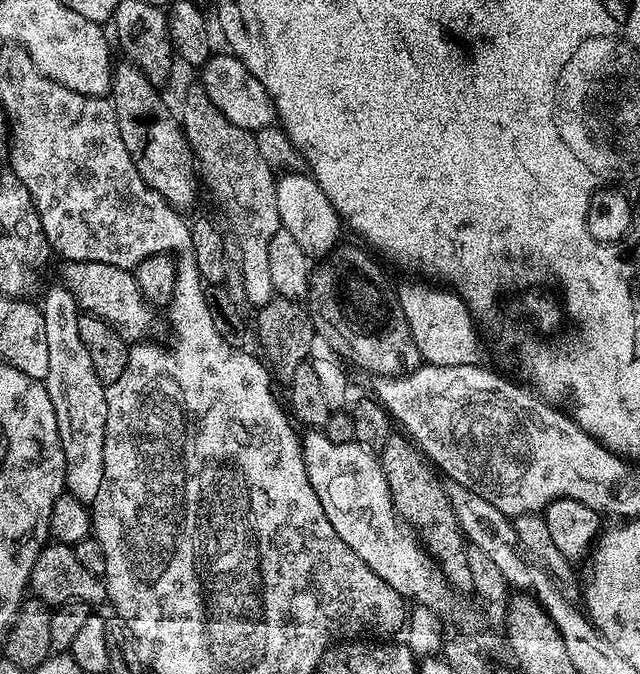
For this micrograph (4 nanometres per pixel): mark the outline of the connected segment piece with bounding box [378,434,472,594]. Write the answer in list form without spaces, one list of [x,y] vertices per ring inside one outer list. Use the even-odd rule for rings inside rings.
[[[393,434],[378,449],[378,459],[382,466],[382,474],[386,474],[386,486],[390,486],[396,515],[419,536],[424,549],[439,564],[449,586],[463,594],[471,593],[469,564],[466,563],[467,543],[458,526],[458,518],[454,518],[450,498],[446,498],[441,473],[416,444],[404,434]]]

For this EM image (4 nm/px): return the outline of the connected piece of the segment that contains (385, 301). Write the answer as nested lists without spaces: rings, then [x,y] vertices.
[[[341,243],[313,267],[308,277],[306,311],[308,315],[316,312],[312,326],[317,337],[323,340],[324,336],[341,361],[352,359],[372,376],[404,376],[420,367],[420,351],[410,334],[406,314],[402,314],[397,289],[388,285],[383,270],[360,248]]]

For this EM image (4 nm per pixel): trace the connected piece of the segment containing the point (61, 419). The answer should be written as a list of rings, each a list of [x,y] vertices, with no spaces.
[[[56,282],[53,288],[45,290],[44,301],[39,301],[38,307],[42,322],[46,322],[46,350],[50,354],[50,366],[42,383],[50,394],[50,402],[54,402],[54,414],[58,418],[58,438],[65,459],[64,487],[67,495],[90,506],[102,487],[106,386],[94,374],[90,354],[82,343],[82,334],[78,334],[82,311],[71,290]]]

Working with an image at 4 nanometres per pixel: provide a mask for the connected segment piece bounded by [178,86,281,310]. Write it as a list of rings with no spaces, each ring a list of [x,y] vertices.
[[[195,86],[184,96],[184,105],[178,108],[178,119],[184,129],[184,137],[188,140],[188,146],[194,153],[195,163],[198,165],[199,175],[208,182],[208,188],[212,191],[212,196],[214,199],[220,203],[220,208],[224,211],[224,216],[228,219],[228,228],[232,231],[232,236],[236,239],[236,248],[240,251],[240,261],[238,261],[238,267],[240,273],[242,274],[242,286],[244,287],[244,300],[247,303],[253,304],[253,309],[259,310],[263,304],[268,304],[276,296],[276,291],[274,290],[274,281],[270,278],[270,238],[274,238],[274,234],[280,229],[280,215],[278,214],[278,198],[276,197],[276,182],[277,177],[274,173],[274,168],[271,164],[268,164],[266,158],[262,158],[262,154],[259,153],[258,144],[255,141],[253,133],[242,130],[242,126],[234,126],[234,122],[230,122],[230,118],[226,118],[222,113],[220,113],[220,105],[217,101],[212,100],[206,94],[206,90],[203,86]]]

